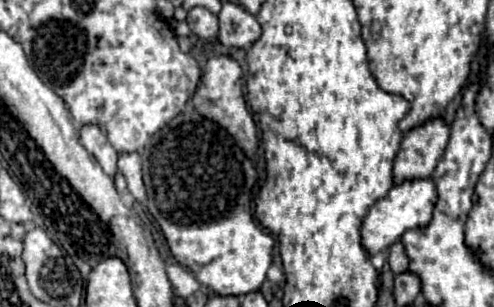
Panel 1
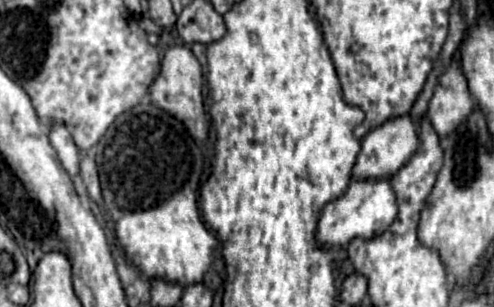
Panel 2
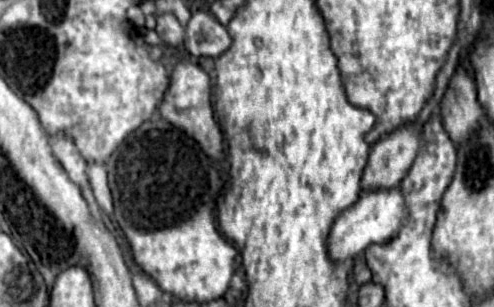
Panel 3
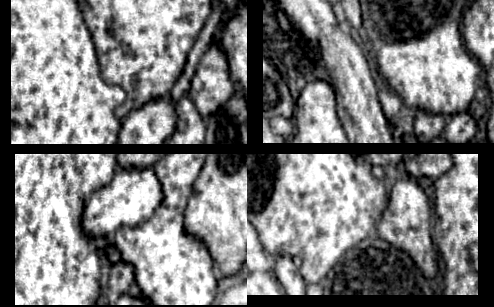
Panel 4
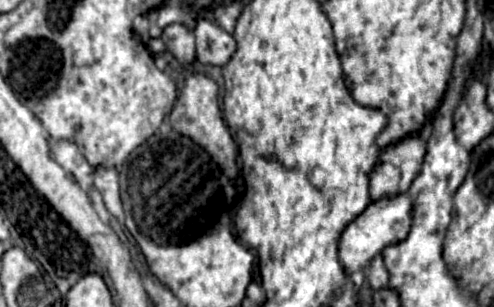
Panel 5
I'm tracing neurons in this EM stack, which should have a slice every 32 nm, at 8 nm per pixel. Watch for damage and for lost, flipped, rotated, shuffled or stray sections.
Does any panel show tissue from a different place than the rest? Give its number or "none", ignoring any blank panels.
none

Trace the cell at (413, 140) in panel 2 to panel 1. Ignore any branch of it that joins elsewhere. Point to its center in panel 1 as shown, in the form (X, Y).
(423, 148)

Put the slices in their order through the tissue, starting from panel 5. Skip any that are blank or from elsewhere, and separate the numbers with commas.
5, 1, 3, 4, 2

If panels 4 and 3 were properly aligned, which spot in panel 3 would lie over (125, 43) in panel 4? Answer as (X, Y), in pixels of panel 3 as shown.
(372, 67)

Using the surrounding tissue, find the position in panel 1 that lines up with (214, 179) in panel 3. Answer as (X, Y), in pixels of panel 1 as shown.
(248, 169)

